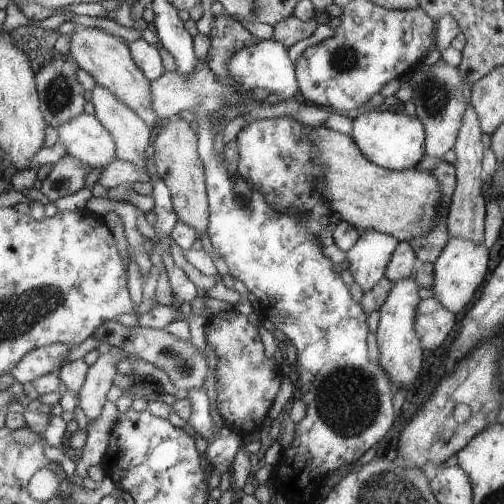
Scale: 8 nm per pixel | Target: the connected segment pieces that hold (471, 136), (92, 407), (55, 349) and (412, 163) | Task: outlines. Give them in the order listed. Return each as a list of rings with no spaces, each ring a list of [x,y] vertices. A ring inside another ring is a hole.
[[[471,105],[464,112],[462,125],[457,133],[457,140],[454,144],[456,153],[457,188],[451,201],[451,210],[446,218],[449,237],[461,237],[470,239],[473,242],[483,242],[485,240],[485,199],[482,195],[483,188],[483,157],[485,154],[484,144],[482,144],[480,122],[477,113]]]
[[[111,347],[109,352],[100,357],[89,367],[84,383],[77,393],[80,408],[88,421],[96,421],[103,412],[107,402],[107,393],[112,388],[117,373],[117,363],[124,357],[122,350]]]
[[[63,343],[34,348],[14,364],[10,374],[18,383],[33,382],[52,370],[60,370],[63,367],[62,361],[70,350]]]
[[[372,110],[356,116],[353,120],[353,128],[349,133],[354,145],[361,151],[369,162],[392,171],[402,171],[418,167],[425,156],[425,128],[418,118],[409,116],[407,112],[388,112],[388,110]]]

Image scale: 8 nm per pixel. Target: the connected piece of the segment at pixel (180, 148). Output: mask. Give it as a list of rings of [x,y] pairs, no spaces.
[[[175,115],[166,119],[160,126],[154,142],[154,164],[158,177],[170,190],[173,210],[177,218],[194,228],[200,238],[209,226],[209,203],[203,163],[197,152],[197,135],[193,124]]]

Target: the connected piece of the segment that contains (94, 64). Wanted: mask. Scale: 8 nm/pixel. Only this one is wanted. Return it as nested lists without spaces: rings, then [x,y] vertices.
[[[78,26],[71,34],[70,50],[75,63],[91,74],[95,84],[110,90],[116,98],[122,100],[133,112],[140,116],[149,127],[157,126],[158,119],[151,110],[150,81],[148,81],[132,59],[127,44],[118,37],[96,27]]]

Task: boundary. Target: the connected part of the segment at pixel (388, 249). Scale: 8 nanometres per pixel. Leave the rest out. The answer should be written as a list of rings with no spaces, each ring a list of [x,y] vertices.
[[[364,231],[355,246],[346,252],[350,271],[362,292],[374,288],[385,277],[385,267],[400,244],[392,235],[374,231]]]

